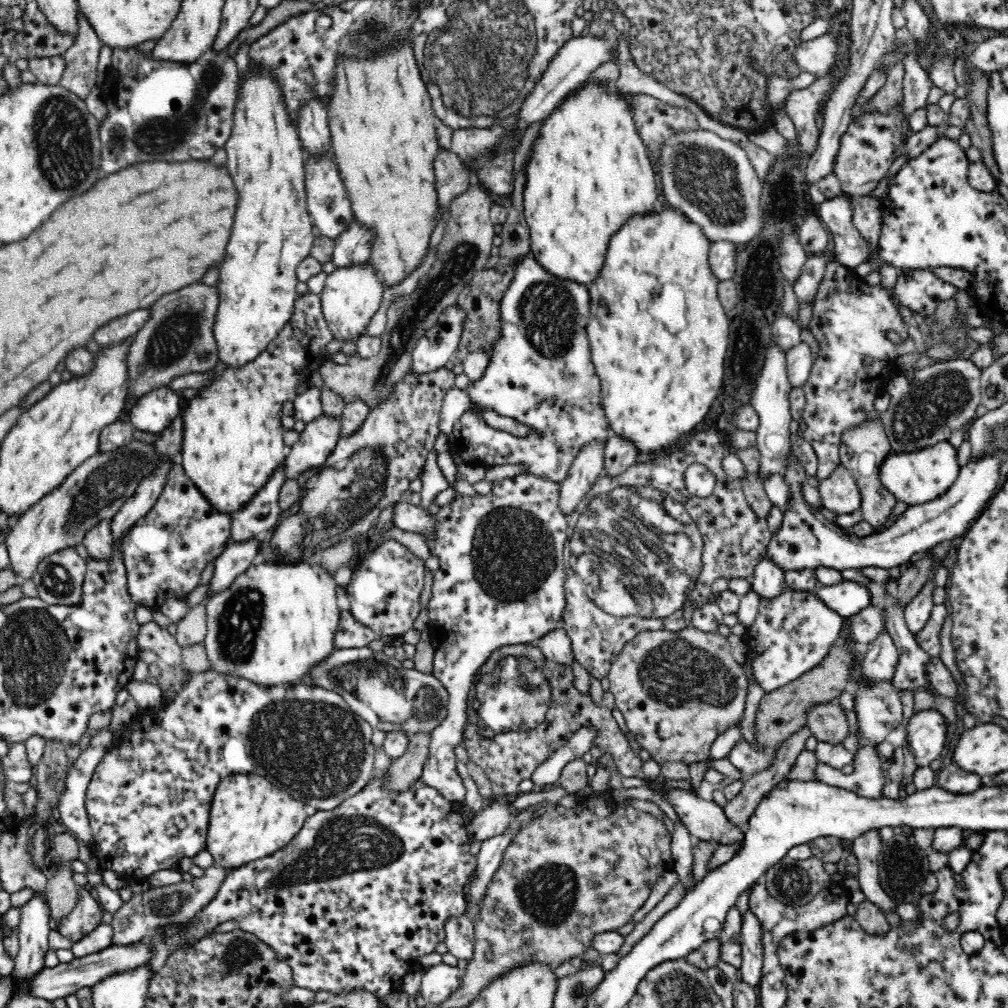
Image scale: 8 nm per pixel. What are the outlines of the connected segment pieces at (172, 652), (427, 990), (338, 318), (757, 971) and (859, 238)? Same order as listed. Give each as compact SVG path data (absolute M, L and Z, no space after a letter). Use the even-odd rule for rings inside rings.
M154 619L139 626L136 635L139 650L149 650L158 655L159 663L165 667L182 664L182 648L166 628L158 625Z
M435 964L421 972L419 992L426 1003L440 1004L460 986L462 976L464 972L456 966Z
M370 261L362 264L346 265L336 267L335 270L327 274L325 285L320 295L324 317L334 333L334 338L352 338L358 333L359 337L366 335L363 333L364 327L370 318L378 310L382 294L384 294L384 275L374 267Z
M749 909L742 914L741 924L742 964L739 969L742 973L742 979L756 987L760 982L763 967L762 923L760 923L760 919L756 917L756 914Z
M843 193L816 206L816 215L832 236L831 249L835 261L851 269L868 264L875 256L870 242L852 223L854 206L861 198Z

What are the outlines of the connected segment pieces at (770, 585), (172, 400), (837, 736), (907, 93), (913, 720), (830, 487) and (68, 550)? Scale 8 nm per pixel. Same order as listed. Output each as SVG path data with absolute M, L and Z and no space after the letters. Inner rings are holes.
M764 551L760 555L750 577L751 587L762 598L777 595L785 583L783 570L780 569L780 565L774 563L774 559L768 555L768 551Z
M164 386L156 388L136 400L130 410L130 424L144 433L162 433L181 416L182 405L179 392Z
M832 702L814 703L807 711L807 725L819 741L840 743L848 734L848 722L840 707Z
M912 56L904 60L906 74L902 80L904 109L906 117L913 116L918 109L926 107L928 104L928 91L932 88L932 82L926 71L914 61Z
M938 709L914 711L904 730L906 744L918 767L930 766L933 760L940 758L948 738L948 721Z
M843 465L817 486L822 506L838 514L850 514L861 507L861 496L854 477Z
M62 547L56 552L38 561L31 579L35 582L38 594L48 604L74 605L81 601L83 580L85 577L86 565L76 547Z

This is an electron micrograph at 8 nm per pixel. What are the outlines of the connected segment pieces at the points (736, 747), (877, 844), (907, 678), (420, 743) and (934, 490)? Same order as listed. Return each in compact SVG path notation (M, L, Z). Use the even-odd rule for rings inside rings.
M740 737L728 751L725 756L737 770L752 776L760 769L767 767L773 757L774 749L766 750L766 752L758 752L751 743L748 743L744 737Z
M878 827L862 831L862 834L853 840L852 850L859 865L856 877L868 901L874 902L883 911L894 911L896 902L884 893L879 880L878 864L883 843Z
M843 568L839 573L844 579L854 579L860 583L864 583L864 585L868 585L870 591L872 591L872 605L879 609L884 609L884 612L882 613L886 615L886 629L888 629L888 633L892 635L892 639L894 639L894 644L896 645L899 654L898 666L896 666L895 675L892 678L893 685L896 688L910 688L913 691L917 691L916 689L921 688L924 684L928 684L926 675L929 663L931 662L931 657L928 656L923 651L923 648L920 648L920 645L914 640L913 633L910 632L907 622L905 621L903 611L897 605L893 595L883 591L882 582L876 583L868 580L862 571L858 571L858 569Z
M420 730L409 735L406 752L391 760L388 767L388 789L405 789L417 778L421 778L422 769L430 750L430 731Z
M946 441L906 455L894 456L891 452L881 467L880 479L898 501L905 502L909 507L932 502L942 496L954 484L960 470L957 449Z

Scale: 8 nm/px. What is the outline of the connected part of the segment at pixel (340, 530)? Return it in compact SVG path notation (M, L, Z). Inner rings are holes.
M440 367L425 373L412 371L412 368L408 369L402 375L402 378L396 381L396 384L392 384L392 394L390 394L388 398L380 400L376 406L370 407L371 412L368 414L368 417L366 417L366 420L360 424L360 428L358 428L356 432L352 432L352 435L343 436L338 440L334 451L324 460L322 466L309 468L298 474L296 483L300 486L302 496L295 506L290 506L290 508L282 514L278 524L275 526L274 536L271 541L273 546L275 546L274 552L282 558L282 563L297 563L298 561L310 561L310 563L313 563L314 561L318 561L319 555L324 552L326 548L330 548L330 546L334 546L334 544L338 544L338 542L344 542L344 540L356 539L363 534L366 536L373 530L374 525L378 522L380 514L384 512L384 509L402 500L404 492L409 490L410 482L415 478L420 478L425 468L426 460L435 445L435 439L440 434L439 425L443 399L445 398L446 392L452 388L455 388L454 374L445 367Z

